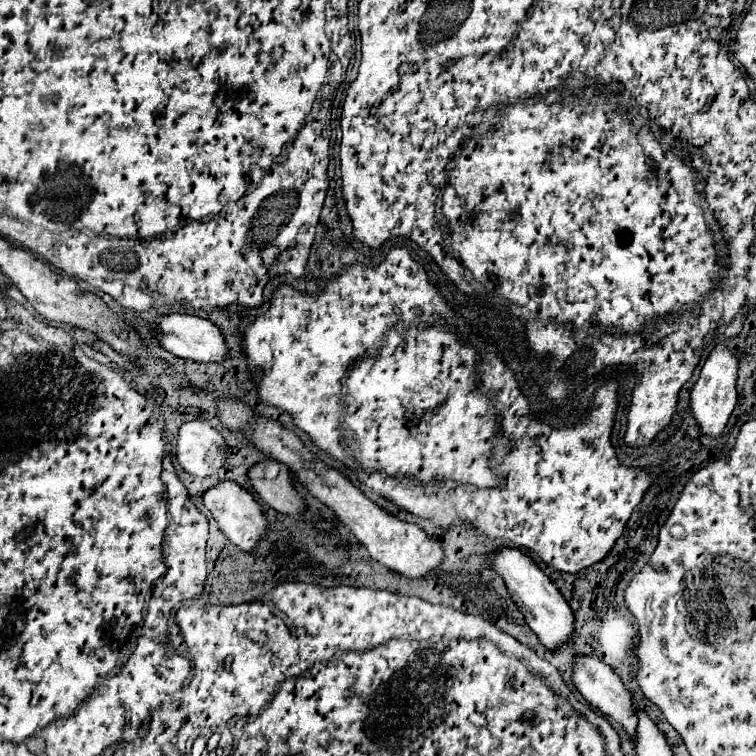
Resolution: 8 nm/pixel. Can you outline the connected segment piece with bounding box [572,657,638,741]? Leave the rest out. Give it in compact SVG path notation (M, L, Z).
M576 657L576 667L574 667L574 673L572 673L572 679L574 679L574 685L578 687L578 691L584 695L584 699L590 705L598 707L604 715L618 721L624 727L624 731L630 735L630 739L636 741L638 717L636 717L636 707L634 707L632 693L624 687L622 679L612 671L610 665L604 665L596 657Z

